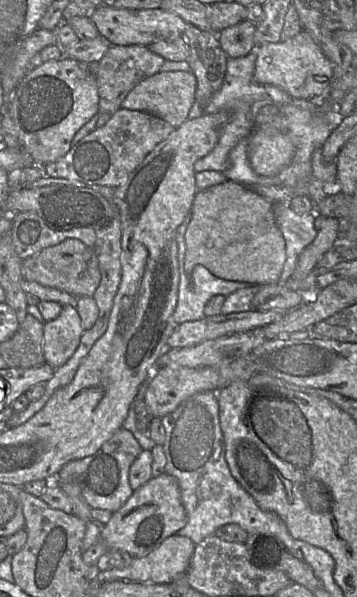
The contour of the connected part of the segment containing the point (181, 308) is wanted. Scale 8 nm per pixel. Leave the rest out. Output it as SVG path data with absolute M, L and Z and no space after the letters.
M202 265L194 266L190 273L185 272L184 266L179 266L179 273L178 301L173 313L173 321L176 325L204 318L205 306L213 296L227 297L251 285L220 279Z

